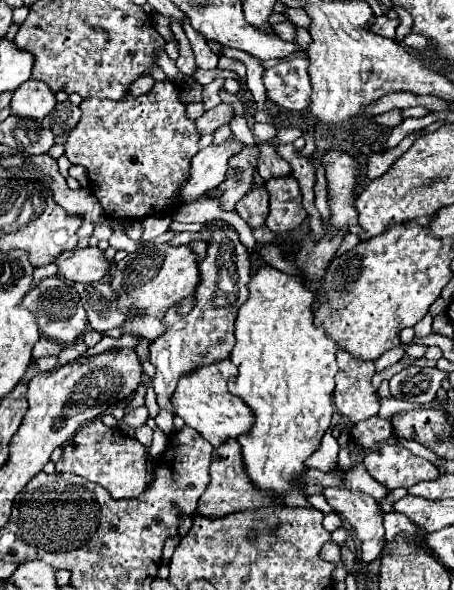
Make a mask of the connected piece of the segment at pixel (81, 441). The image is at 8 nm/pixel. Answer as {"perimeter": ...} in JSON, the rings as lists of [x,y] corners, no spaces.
{"perimeter":[[[95,419],[67,441],[63,447],[63,457],[55,467],[59,473],[75,473],[105,487],[113,499],[137,497],[147,487],[145,447],[137,439],[127,437],[121,429],[103,425],[101,419]]]}

